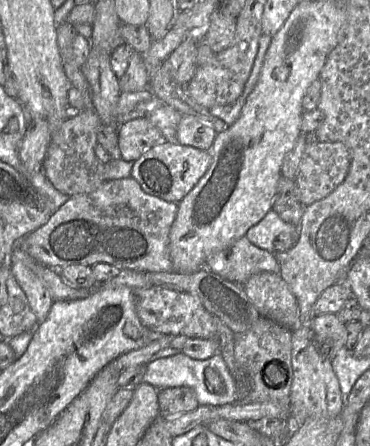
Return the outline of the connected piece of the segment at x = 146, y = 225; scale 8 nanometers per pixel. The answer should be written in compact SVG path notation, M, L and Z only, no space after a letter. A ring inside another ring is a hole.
M132 176L107 180L90 193L70 197L46 224L19 239L17 245L53 269L107 263L121 270L172 272L169 234L177 211L178 203L146 193Z

